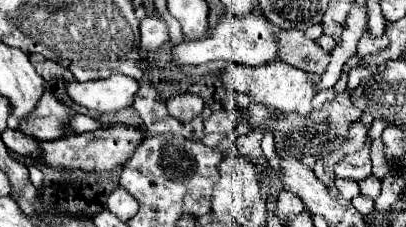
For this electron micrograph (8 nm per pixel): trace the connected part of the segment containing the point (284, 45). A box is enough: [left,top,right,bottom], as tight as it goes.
[279,31,331,73]

